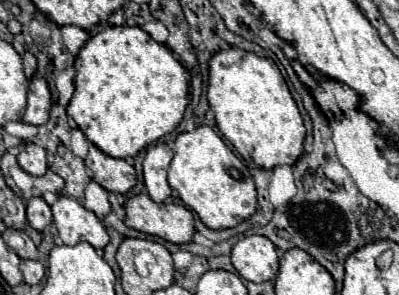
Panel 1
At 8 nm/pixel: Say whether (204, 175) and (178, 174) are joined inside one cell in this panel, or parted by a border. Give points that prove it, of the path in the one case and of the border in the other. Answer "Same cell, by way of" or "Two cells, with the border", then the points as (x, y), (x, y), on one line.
Same cell, by way of (186, 177)

